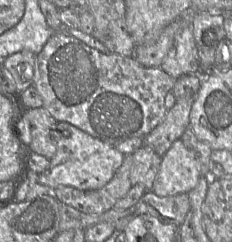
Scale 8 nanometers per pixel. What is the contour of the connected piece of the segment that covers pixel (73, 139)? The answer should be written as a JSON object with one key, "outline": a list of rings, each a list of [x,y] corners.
{"outline":[[[56,122],[51,130],[56,153],[49,167],[39,174],[38,183],[51,190],[58,186],[71,186],[79,190],[97,190],[105,186],[123,163],[125,155],[115,147],[89,135],[67,122]]]}

